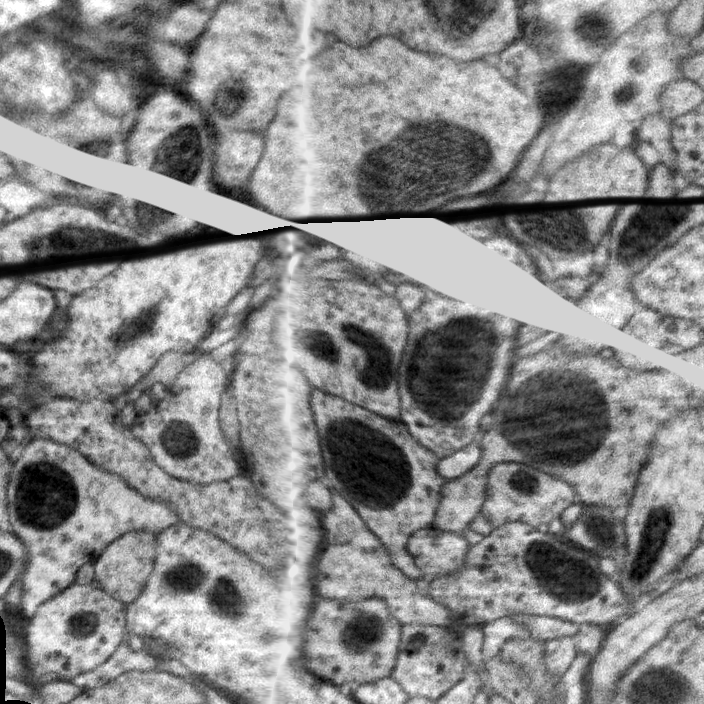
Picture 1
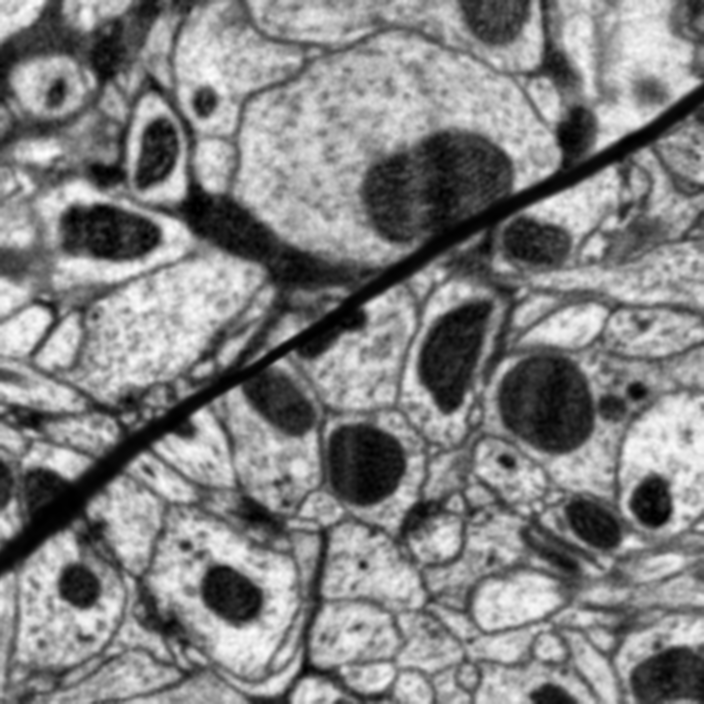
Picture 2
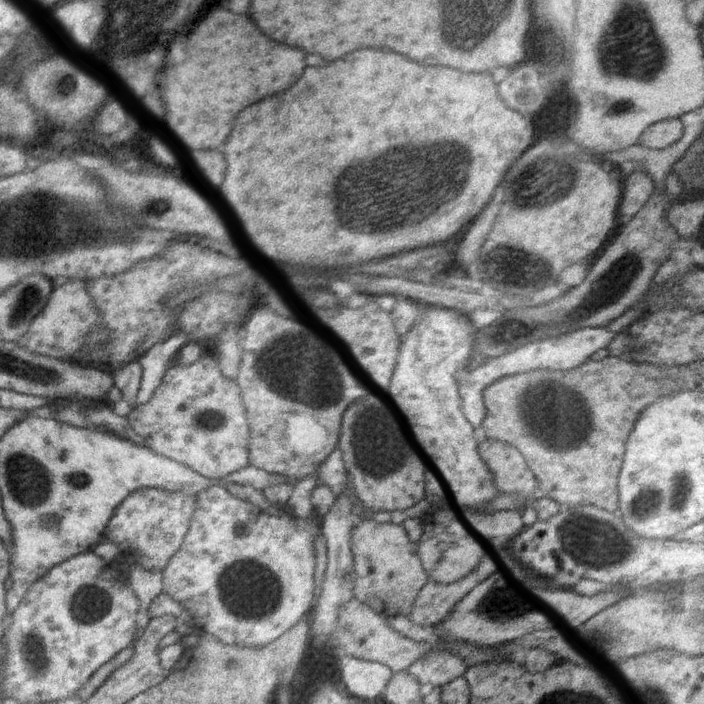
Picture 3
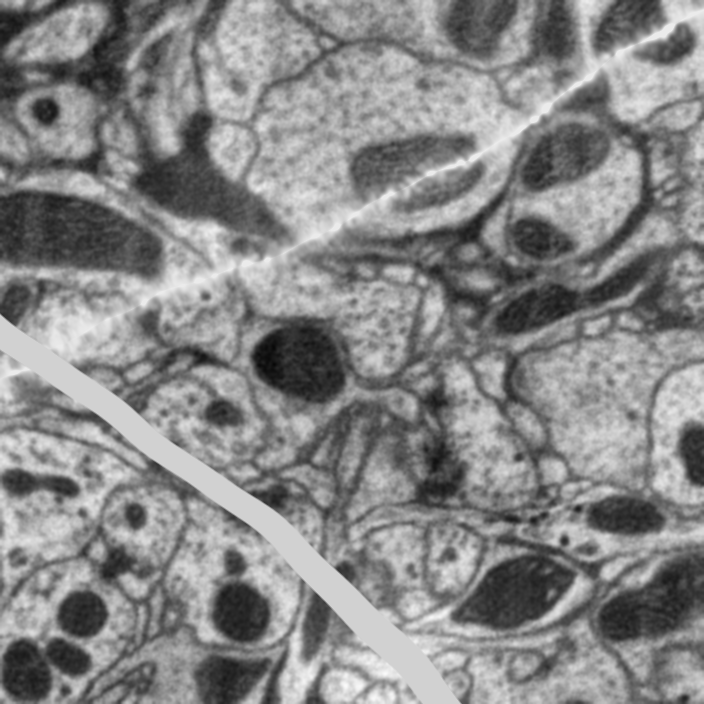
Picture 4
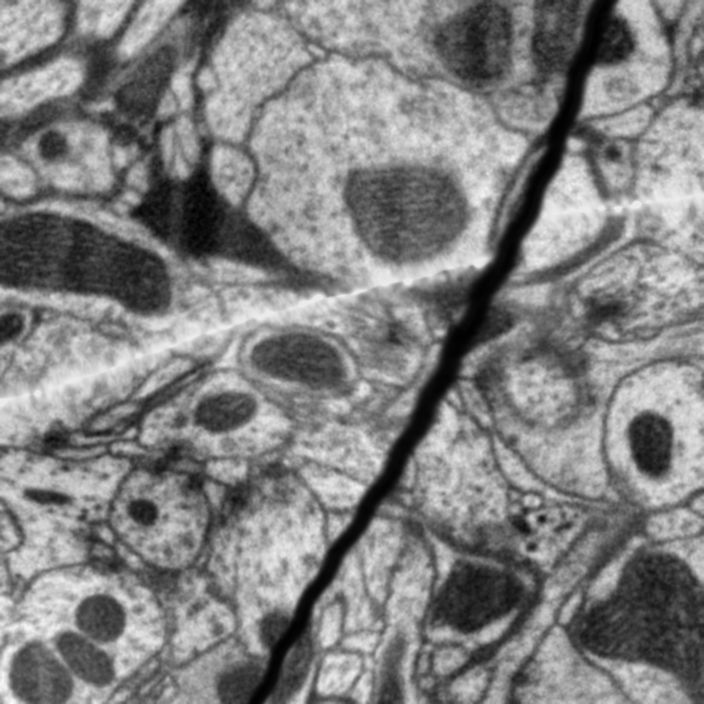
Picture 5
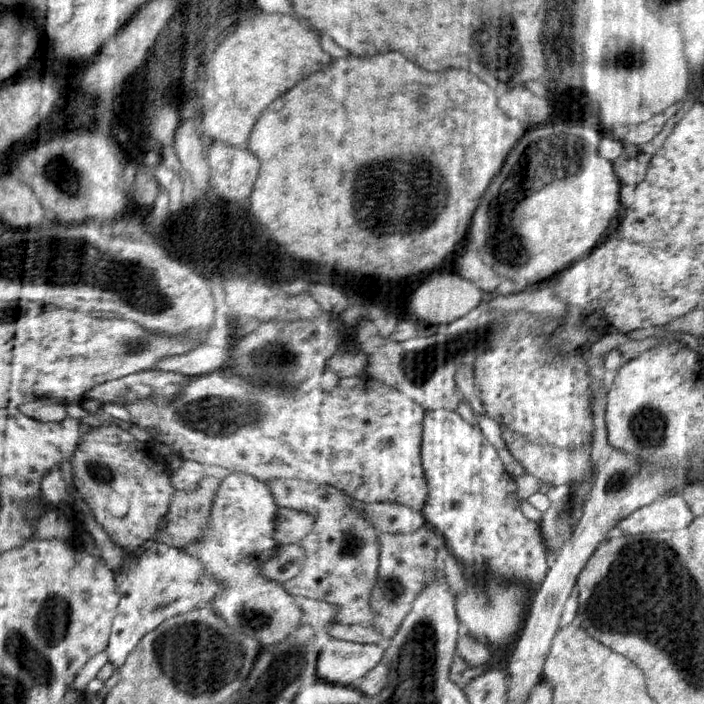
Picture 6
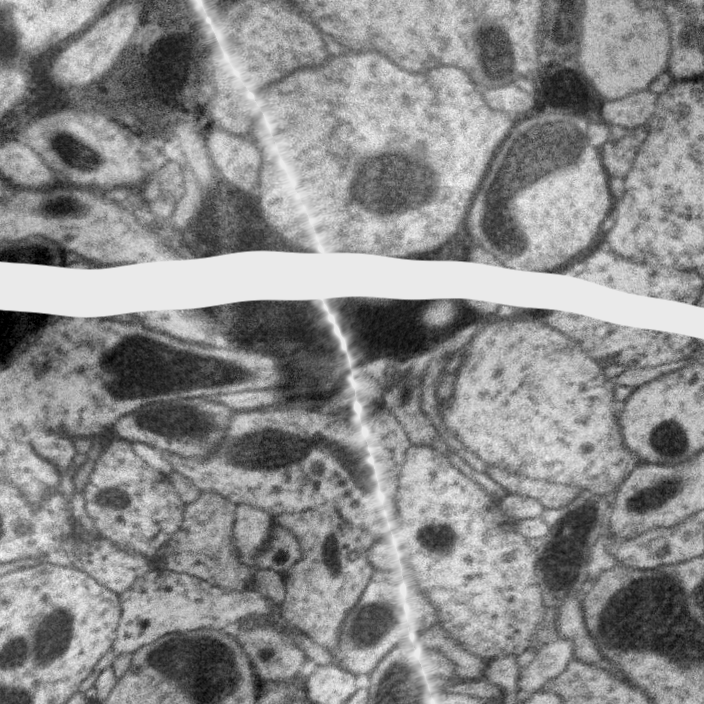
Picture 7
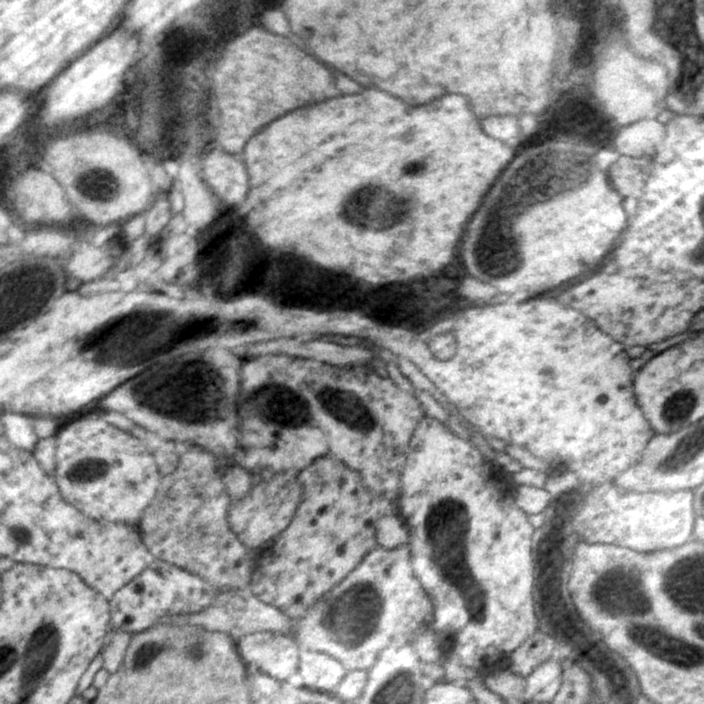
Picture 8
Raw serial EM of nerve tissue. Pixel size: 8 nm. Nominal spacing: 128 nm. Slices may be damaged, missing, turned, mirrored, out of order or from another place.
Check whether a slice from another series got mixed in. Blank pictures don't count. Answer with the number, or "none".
none

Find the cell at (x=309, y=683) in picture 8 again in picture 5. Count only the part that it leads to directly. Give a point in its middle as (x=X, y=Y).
(x=338, y=674)

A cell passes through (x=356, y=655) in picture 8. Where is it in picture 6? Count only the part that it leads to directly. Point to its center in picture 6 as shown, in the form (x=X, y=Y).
(x=409, y=562)

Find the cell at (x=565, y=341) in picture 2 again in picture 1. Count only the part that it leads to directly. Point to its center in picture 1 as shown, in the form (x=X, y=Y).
(x=608, y=307)

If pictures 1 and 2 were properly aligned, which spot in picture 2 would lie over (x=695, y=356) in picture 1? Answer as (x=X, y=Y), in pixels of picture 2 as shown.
(x=672, y=365)

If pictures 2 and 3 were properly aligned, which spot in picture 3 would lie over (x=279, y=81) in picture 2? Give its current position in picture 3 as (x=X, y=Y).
(x=278, y=84)

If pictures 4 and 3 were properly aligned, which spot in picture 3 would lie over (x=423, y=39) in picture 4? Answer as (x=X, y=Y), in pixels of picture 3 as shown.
(x=417, y=48)

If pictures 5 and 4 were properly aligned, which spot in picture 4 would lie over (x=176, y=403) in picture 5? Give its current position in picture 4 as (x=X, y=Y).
(x=182, y=391)

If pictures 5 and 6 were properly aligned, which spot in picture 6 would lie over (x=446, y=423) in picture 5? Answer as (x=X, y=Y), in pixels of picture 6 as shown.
(x=462, y=429)

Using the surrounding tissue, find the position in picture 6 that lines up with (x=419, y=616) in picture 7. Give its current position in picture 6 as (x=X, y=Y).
(x=441, y=597)

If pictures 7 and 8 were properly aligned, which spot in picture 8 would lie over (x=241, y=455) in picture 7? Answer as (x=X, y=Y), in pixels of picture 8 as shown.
(x=230, y=415)

